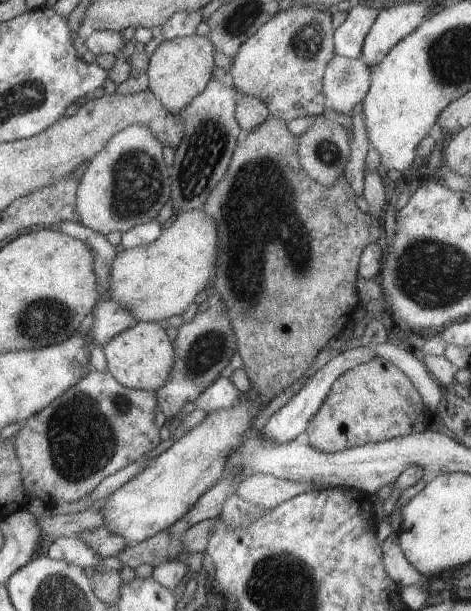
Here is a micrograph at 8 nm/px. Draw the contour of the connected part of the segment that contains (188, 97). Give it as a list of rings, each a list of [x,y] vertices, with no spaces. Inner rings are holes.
[[[207,35],[174,37],[159,43],[150,55],[146,73],[147,88],[161,102],[170,114],[181,114],[190,101],[204,90],[206,83],[212,78],[213,46]]]

